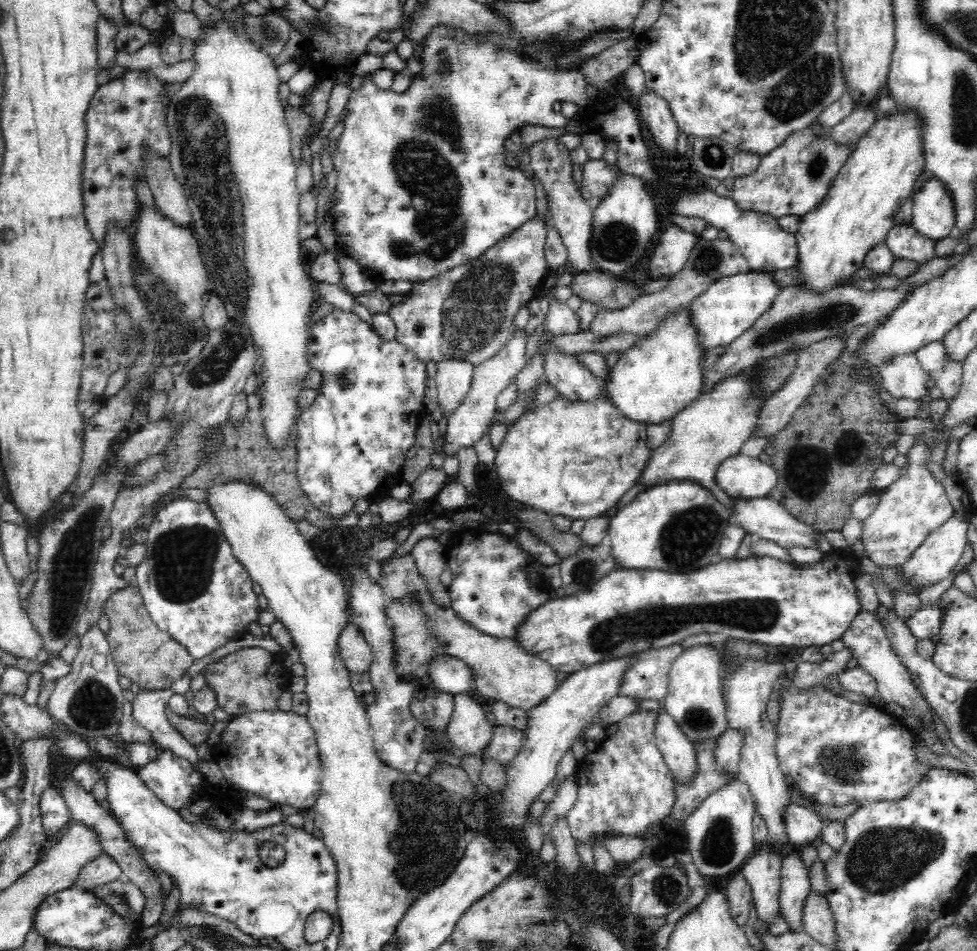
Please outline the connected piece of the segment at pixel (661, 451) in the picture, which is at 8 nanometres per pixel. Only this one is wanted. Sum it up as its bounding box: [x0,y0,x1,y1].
[636,347,806,514]

